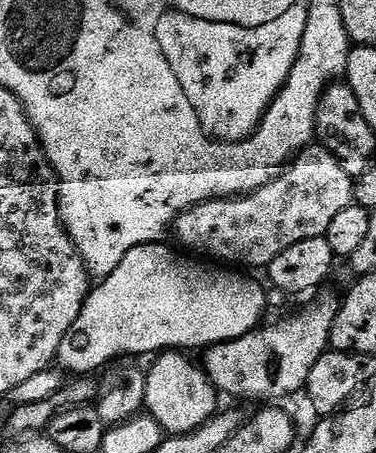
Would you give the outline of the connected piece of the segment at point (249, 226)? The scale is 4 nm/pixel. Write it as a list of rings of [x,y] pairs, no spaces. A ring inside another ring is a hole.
[[[311,144],[305,150],[298,151],[296,157],[285,163],[275,174],[278,175],[267,186],[246,192],[251,194],[213,196],[187,206],[174,219],[172,234],[187,246],[185,247],[187,251],[195,255],[207,254],[210,260],[217,260],[222,264],[239,262],[242,266],[269,268],[272,260],[276,260],[276,256],[284,252],[284,248],[300,244],[300,240],[323,237],[328,232],[328,224],[332,224],[333,218],[354,202],[354,178],[351,171],[338,162],[336,156],[332,156],[332,152],[328,152],[321,144]]]

